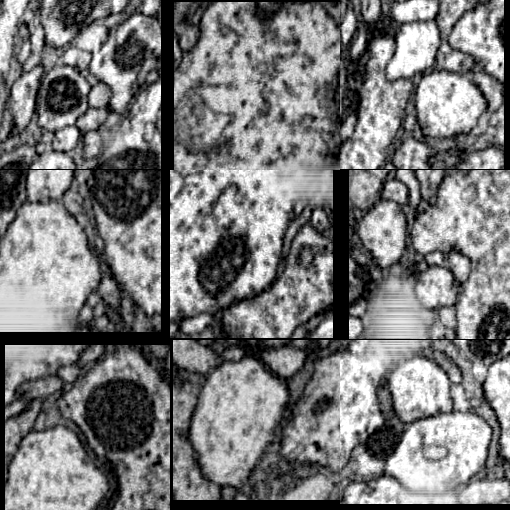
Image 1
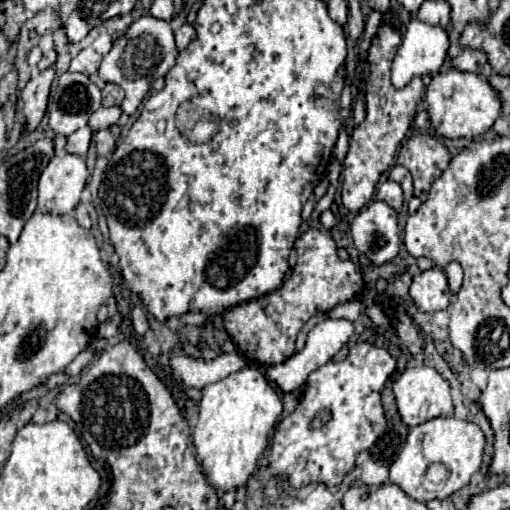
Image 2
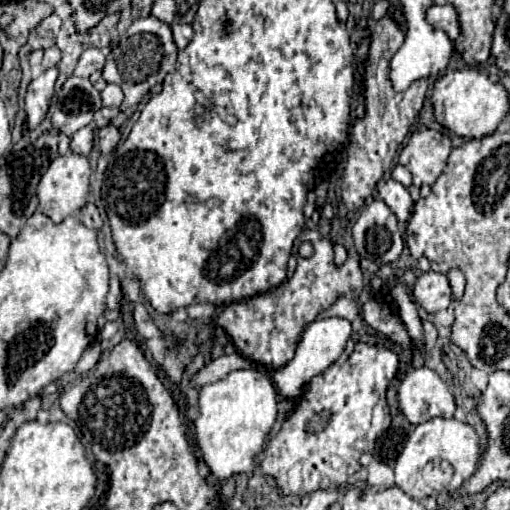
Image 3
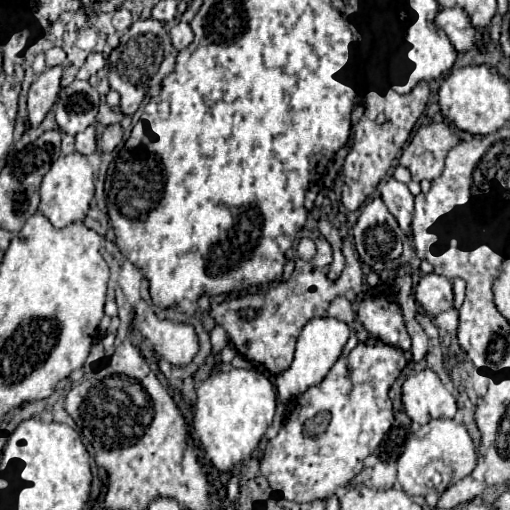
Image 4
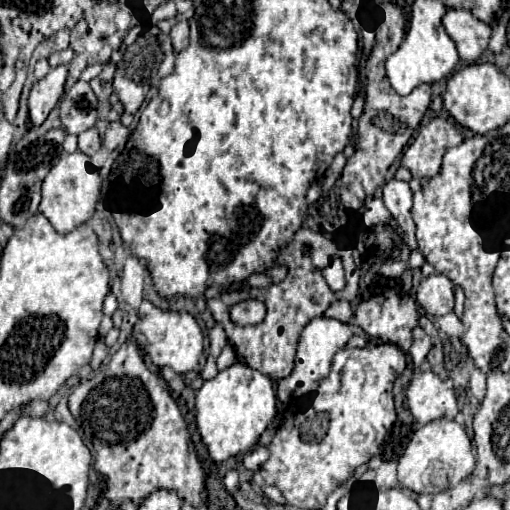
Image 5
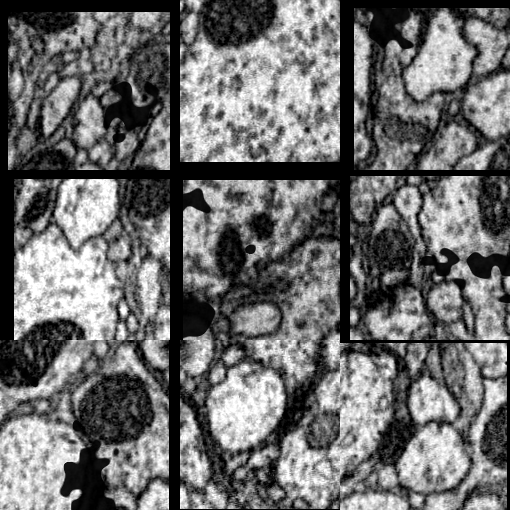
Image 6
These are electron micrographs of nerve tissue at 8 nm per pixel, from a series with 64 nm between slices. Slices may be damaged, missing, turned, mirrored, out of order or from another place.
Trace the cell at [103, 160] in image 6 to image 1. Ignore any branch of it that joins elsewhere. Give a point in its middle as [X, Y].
[66, 140]

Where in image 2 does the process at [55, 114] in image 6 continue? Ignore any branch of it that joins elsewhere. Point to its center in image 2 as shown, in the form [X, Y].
[35, 96]

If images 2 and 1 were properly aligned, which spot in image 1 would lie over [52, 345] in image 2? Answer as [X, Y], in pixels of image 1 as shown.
[57, 350]

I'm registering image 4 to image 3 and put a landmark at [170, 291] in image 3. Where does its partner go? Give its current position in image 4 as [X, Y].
[170, 291]

